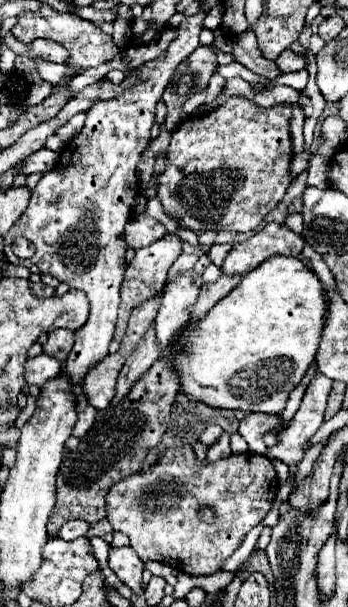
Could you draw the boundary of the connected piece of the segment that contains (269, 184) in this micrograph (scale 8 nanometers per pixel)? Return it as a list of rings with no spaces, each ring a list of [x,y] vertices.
[[[230,98],[222,108],[214,110],[214,112],[208,112],[204,116],[190,116],[188,120],[184,120],[180,124],[180,128],[172,132],[172,142],[170,142],[170,148],[168,148],[168,166],[166,166],[164,174],[158,178],[160,180],[158,198],[160,198],[166,214],[172,216],[174,220],[180,220],[186,228],[196,230],[196,232],[200,232],[200,230],[252,232],[252,230],[256,230],[264,222],[264,216],[268,212],[272,212],[282,202],[288,186],[294,180],[292,170],[290,170],[290,162],[292,162],[292,154],[294,154],[292,152],[292,138],[290,138],[290,118],[292,118],[292,106],[290,104],[280,104],[280,106],[274,106],[274,108],[260,108],[246,98]]]

